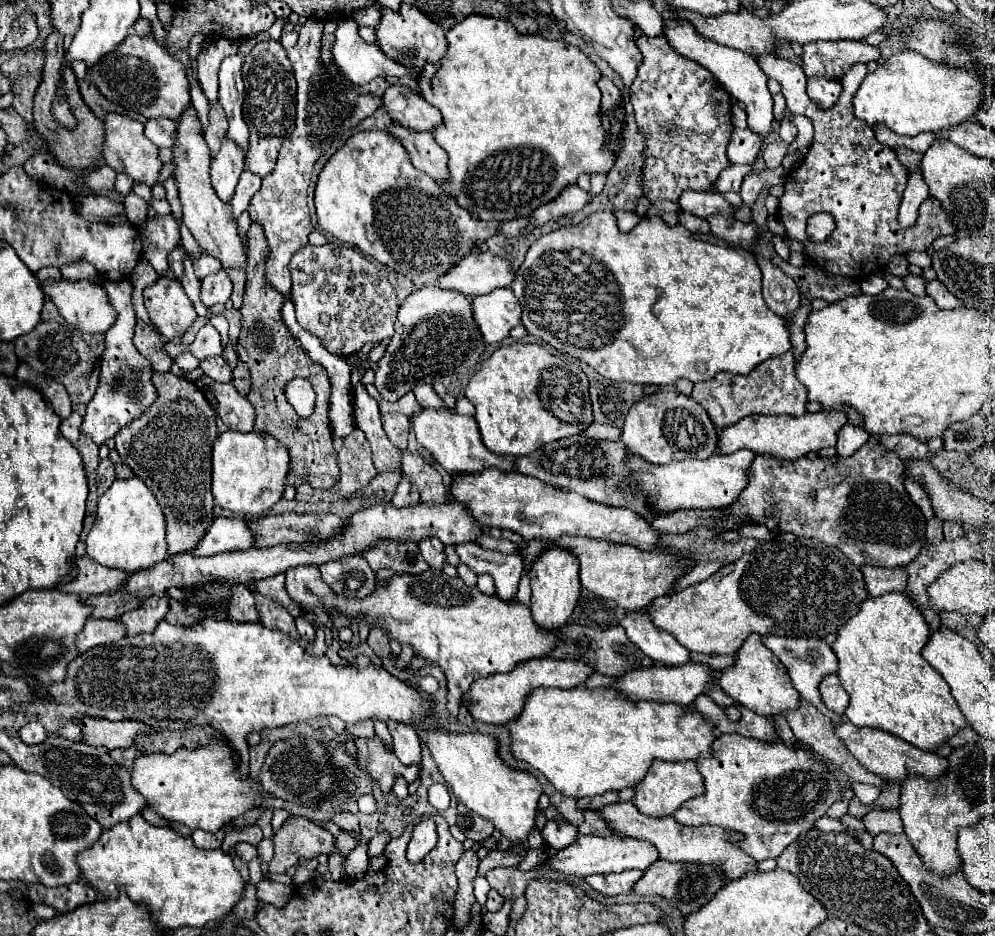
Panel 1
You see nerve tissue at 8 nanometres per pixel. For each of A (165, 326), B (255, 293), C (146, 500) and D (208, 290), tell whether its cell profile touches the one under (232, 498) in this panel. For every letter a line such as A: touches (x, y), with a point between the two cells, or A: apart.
A: apart
B: touches (281, 445)
C: apart
D: apart

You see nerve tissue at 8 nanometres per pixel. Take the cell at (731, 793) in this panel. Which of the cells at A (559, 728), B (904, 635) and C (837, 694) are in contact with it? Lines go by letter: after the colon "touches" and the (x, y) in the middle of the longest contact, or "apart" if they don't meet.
A: touches (709, 748)
B: apart
C: apart

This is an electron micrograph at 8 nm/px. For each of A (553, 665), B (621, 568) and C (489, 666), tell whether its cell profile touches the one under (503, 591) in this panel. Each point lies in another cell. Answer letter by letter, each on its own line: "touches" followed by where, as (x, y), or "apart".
A: apart
B: touches (521, 559)
C: touches (503, 600)

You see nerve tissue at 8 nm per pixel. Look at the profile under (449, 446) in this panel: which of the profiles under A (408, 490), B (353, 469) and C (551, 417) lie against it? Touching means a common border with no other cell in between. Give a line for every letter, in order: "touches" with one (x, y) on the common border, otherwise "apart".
A: apart
B: apart
C: touches (484, 443)

